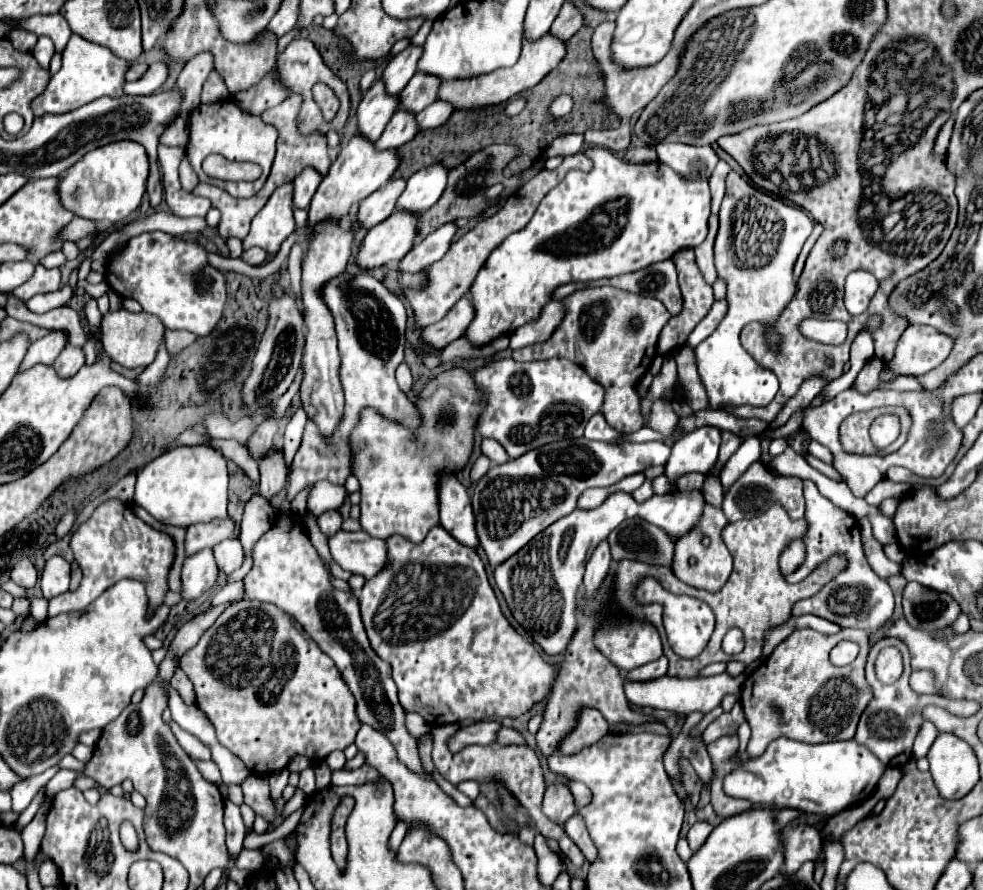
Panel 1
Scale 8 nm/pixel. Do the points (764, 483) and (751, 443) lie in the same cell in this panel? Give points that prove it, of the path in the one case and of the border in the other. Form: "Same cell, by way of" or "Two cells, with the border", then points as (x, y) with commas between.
Two cells, with the border (725, 490), (728, 490), (730, 485), (733, 485), (742, 476), (742, 473), (745, 473), (746, 469), (750, 468), (750, 465), (760, 460)

